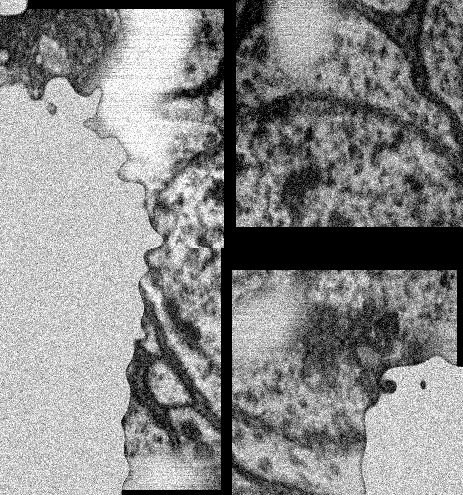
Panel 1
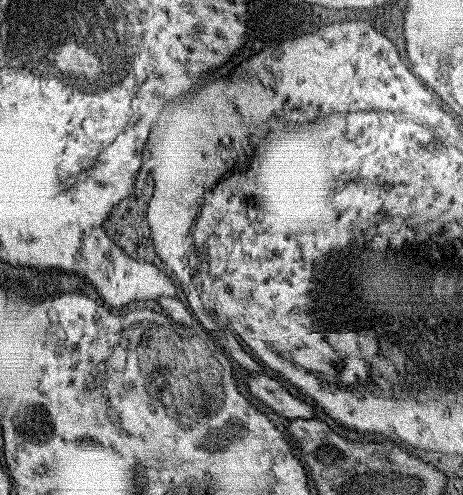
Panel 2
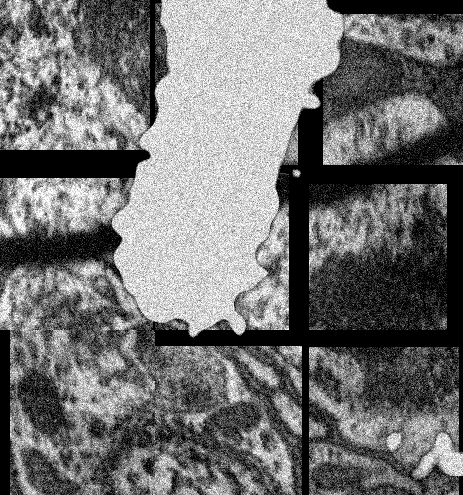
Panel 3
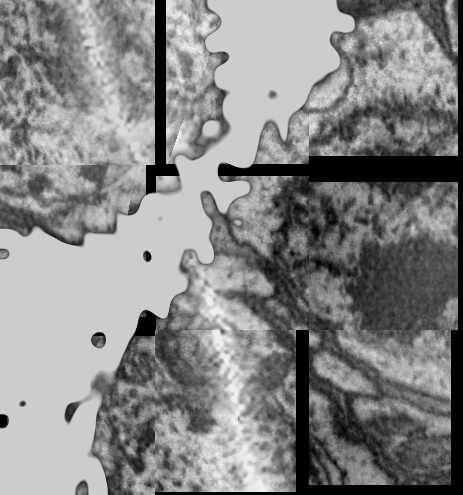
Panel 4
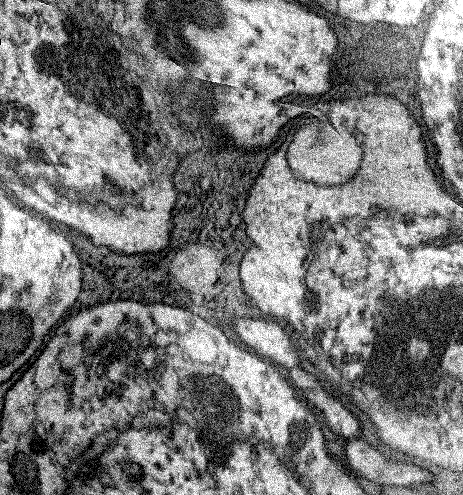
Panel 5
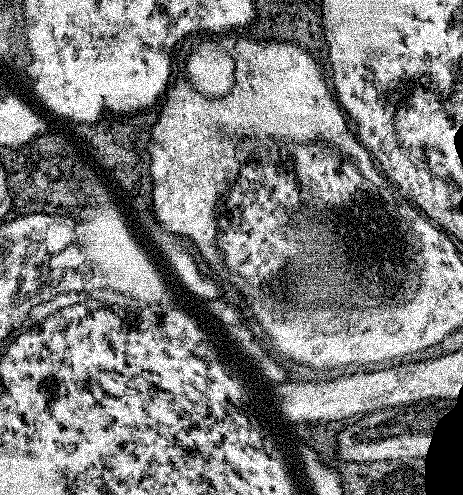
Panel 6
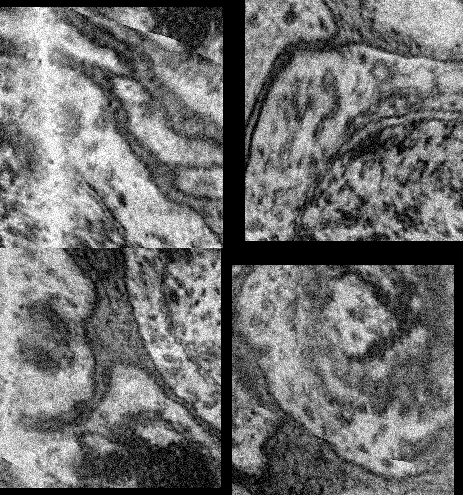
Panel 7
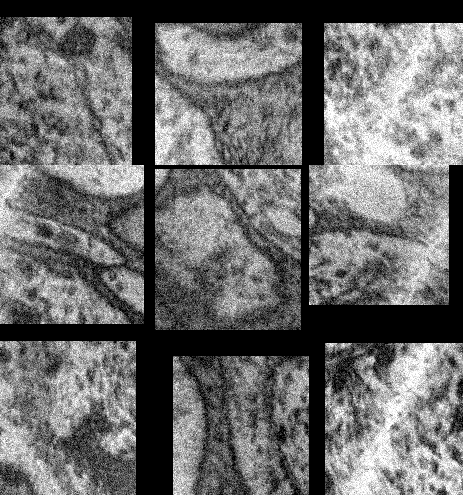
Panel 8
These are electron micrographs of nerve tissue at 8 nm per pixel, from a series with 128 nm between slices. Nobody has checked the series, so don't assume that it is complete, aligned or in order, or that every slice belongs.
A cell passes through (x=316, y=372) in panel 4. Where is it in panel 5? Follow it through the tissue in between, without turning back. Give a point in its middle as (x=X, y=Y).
(x=367, y=462)

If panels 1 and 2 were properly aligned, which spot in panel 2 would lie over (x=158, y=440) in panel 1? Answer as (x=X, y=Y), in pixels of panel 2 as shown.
(x=264, y=452)

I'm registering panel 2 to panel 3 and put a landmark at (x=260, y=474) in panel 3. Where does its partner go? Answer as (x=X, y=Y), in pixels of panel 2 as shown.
(x=273, y=460)

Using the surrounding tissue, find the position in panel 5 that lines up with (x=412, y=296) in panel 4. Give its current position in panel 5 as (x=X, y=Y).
(x=412, y=347)

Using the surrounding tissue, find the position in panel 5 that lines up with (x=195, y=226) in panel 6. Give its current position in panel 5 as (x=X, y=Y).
(x=303, y=299)

